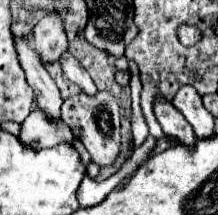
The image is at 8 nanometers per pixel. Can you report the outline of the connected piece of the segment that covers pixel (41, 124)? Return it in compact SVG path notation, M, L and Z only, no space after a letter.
M40 110L32 112L22 122L18 138L20 138L20 142L24 146L30 146L32 150L52 148L52 146L56 146L60 142L72 142L74 140L68 126L64 126L62 122L60 124L48 122L48 118L44 118L44 114L40 114Z

